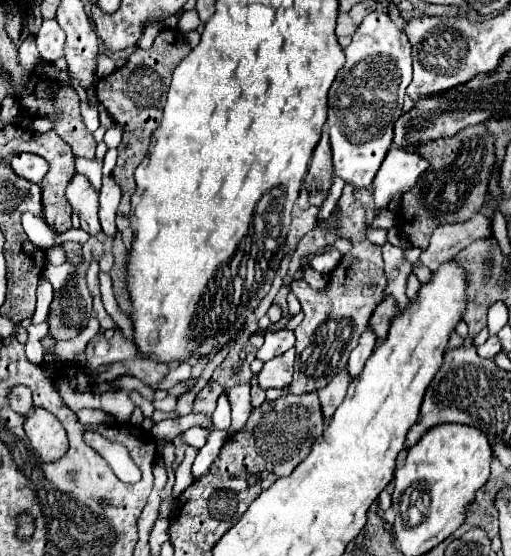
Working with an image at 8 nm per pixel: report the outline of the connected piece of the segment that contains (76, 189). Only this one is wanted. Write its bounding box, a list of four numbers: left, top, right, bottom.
[67,173,101,235]

